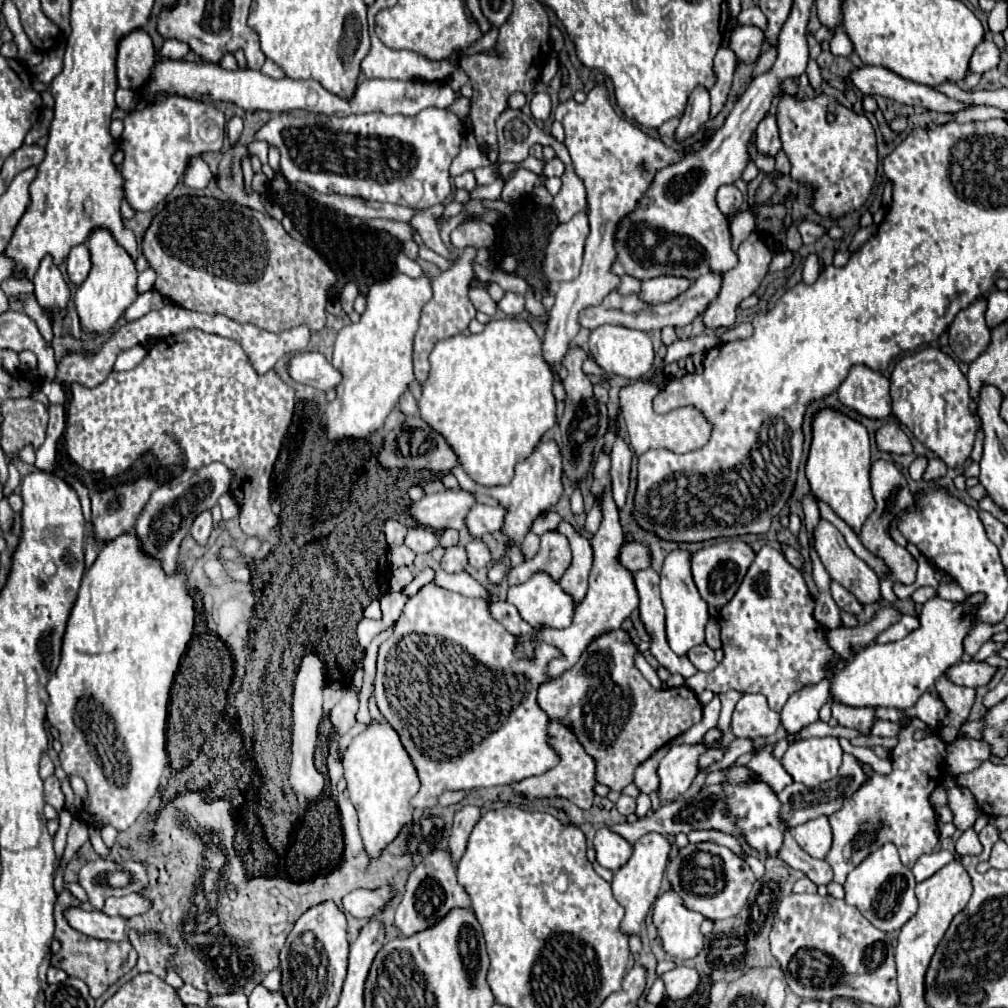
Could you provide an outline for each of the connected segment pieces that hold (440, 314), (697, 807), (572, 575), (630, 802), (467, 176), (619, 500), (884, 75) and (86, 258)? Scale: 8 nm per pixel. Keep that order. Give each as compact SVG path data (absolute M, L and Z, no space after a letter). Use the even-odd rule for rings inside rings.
M464 247L460 251L460 259L450 267L450 271L444 271L442 275L434 277L434 281L432 281L434 297L422 309L420 329L418 329L416 339L414 339L414 375L416 375L416 381L420 385L424 385L424 381L428 379L428 373L430 373L428 355L434 349L436 341L464 331L468 327L468 323L474 319L474 315L476 315L476 309L474 309L474 305L472 305L472 301L468 297L470 285L476 279L476 271L474 271L476 253L478 253L476 247Z
M724 783L718 785L708 785L704 787L700 793L696 793L694 797L680 797L676 801L670 801L666 805L662 805L652 817L640 819L636 823L622 823L622 825L614 825L610 827L612 831L620 833L626 841L636 843L636 839L640 839L642 835L656 831L660 835L678 835L678 833L690 833L694 829L716 829L716 831L724 831L728 835L734 835L738 839L742 839L742 831L736 827L736 817L728 815L728 803L726 803L726 791L724 791Z
M562 521L556 531L564 533L570 541L572 547L572 563L566 569L566 573L560 579L560 585L564 585L564 589L568 589L568 593L572 593L572 597L576 597L576 603L580 601L580 597L584 597L586 589L588 589L588 577L592 571L592 561L594 561L594 551L590 541L576 531L570 523Z
M620 795L616 807L618 807L618 811L620 811L622 815L628 817L632 815L632 813L636 813L636 799L634 799L634 797L628 797L628 795Z
M466 171L466 173L462 173L462 175L458 175L458 177L454 177L454 185L458 187L458 189L476 189L478 187L478 181L476 181L476 177L474 177L474 173L472 171Z
M616 437L614 447L612 447L612 483L614 485L614 501L618 507L626 505L626 495L628 495L628 487L630 487L630 465L632 465L632 453L628 449L628 445L622 441L622 437Z
M874 65L854 67L854 69L850 69L848 79L864 95L884 95L884 97L896 99L898 103L924 107L924 109L930 109L936 113L954 113L958 109L968 107L964 103L952 101L950 97L946 97L944 93L940 93L928 85L906 81L900 75L896 75L884 67L874 67Z
M86 245L72 247L66 263L68 263L68 279L80 285L88 277L88 271L90 271L90 253Z

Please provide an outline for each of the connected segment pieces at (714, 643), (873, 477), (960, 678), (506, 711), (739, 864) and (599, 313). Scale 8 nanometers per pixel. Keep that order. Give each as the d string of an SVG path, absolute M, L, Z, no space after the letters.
M712 617L708 619L706 625L706 643L710 649L720 649L720 627Z
M878 459L872 463L870 469L870 483L872 483L872 495L876 501L874 511L868 515L866 523L862 525L862 531L858 533L858 539L862 541L862 545L876 557L880 557L884 561L884 565L888 567L888 573L884 577L880 577L880 593L888 603L896 603L896 595L892 591L894 583L904 583L904 585L912 585L916 581L916 559L906 551L906 547L900 547L890 535L888 535L888 525L892 523L892 519L906 511L912 503L914 503L914 495L908 489L908 481L904 477L904 473L890 461Z
M970 661L970 663L956 663L956 665L952 665L952 669L948 669L946 675L956 685L984 687L984 685L990 683L994 673L996 673L996 667L988 665L986 661Z
M434 583L424 585L414 597L410 597L404 605L404 611L400 615L400 619L396 621L394 633L380 645L378 651L378 671L376 671L376 681L374 681L374 697L378 703L380 713L384 715L384 719L400 733L400 739L404 743L404 747L408 749L408 755L412 757L418 777L420 777L420 791L414 795L412 799L412 807L432 807L438 803L438 797L442 791L456 791L456 789L476 789L476 787L494 787L494 785L508 785L508 783L516 783L522 781L526 777L532 775L540 775L546 773L548 769L556 767L560 761L558 751L550 745L550 733L548 733L548 725L550 719L548 715L536 705L536 697L538 697L538 687L544 685L546 681L550 681L548 677L548 663L556 657L560 657L560 649L556 649L554 645L548 643L538 643L534 649L534 657L530 659L522 659L516 655L516 645L518 639L516 635L508 633L488 611L488 603L484 599L468 599L464 595L458 595L454 591L442 589Z
M690 843L680 849L678 855L668 863L668 879L672 883L672 889L684 897L684 905L696 909L712 921L740 913L756 881L750 867L738 855L716 843Z
M706 273L702 277L698 277L692 287L688 287L682 295L678 295L676 299L668 301L668 303L644 303L640 299L638 293L632 295L620 295L616 289L612 293L608 293L604 297L604 301L598 307L588 307L584 309L584 313L580 313L580 325L586 329L596 329L600 325L622 325L622 327L630 327L630 329L640 329L640 331L652 331L652 329L662 329L666 325L670 327L684 327L690 325L698 315L702 315L706 311L706 307L710 305L710 301L720 293L722 289L722 281L724 281L724 273Z

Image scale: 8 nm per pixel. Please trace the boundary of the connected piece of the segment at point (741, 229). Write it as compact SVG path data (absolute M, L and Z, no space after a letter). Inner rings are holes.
M754 205L738 211L732 219L730 219L730 235L732 235L732 249L738 251L740 243L756 229L756 215L754 215Z

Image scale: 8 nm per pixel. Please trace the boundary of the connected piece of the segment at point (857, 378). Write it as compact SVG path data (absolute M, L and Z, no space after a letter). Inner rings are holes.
M854 365L838 387L838 399L870 419L886 419L890 415L890 381L866 365Z

